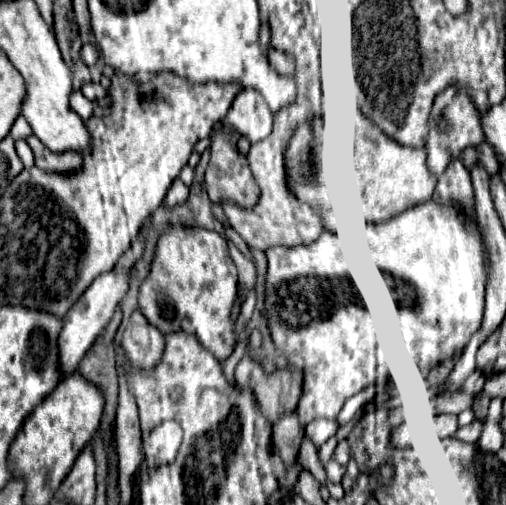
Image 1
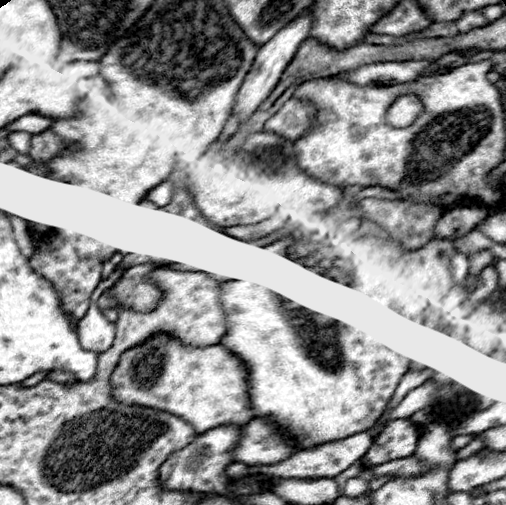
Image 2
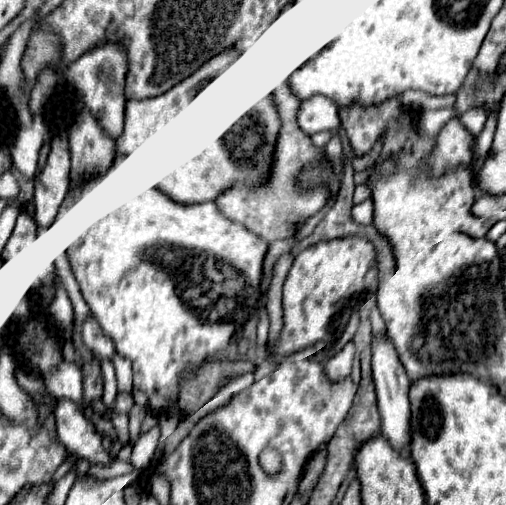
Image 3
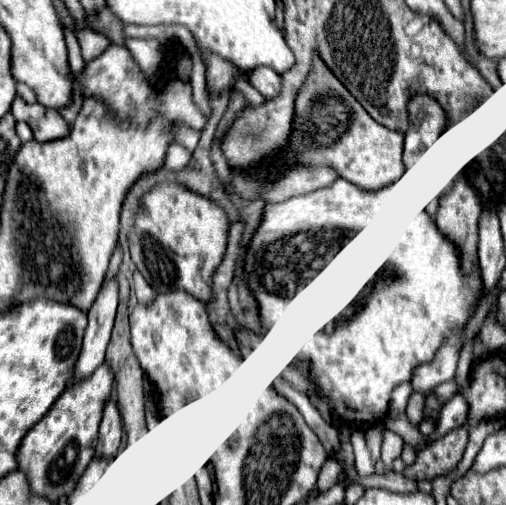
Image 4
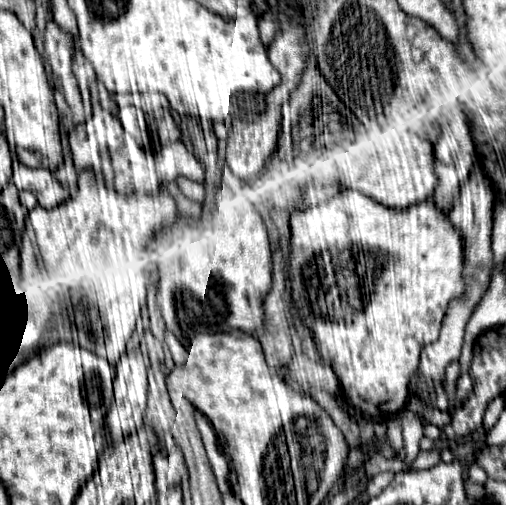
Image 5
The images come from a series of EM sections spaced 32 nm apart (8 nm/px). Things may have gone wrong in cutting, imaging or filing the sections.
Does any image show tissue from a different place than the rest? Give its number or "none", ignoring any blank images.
none

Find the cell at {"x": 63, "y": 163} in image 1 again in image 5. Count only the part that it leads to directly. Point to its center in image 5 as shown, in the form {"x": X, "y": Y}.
{"x": 49, "y": 191}

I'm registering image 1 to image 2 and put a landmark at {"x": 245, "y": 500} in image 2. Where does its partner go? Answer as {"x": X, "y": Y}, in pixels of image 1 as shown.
{"x": 501, "y": 154}

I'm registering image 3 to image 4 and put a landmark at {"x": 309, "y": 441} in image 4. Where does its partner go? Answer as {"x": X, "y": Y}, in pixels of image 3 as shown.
{"x": 184, "y": 454}

